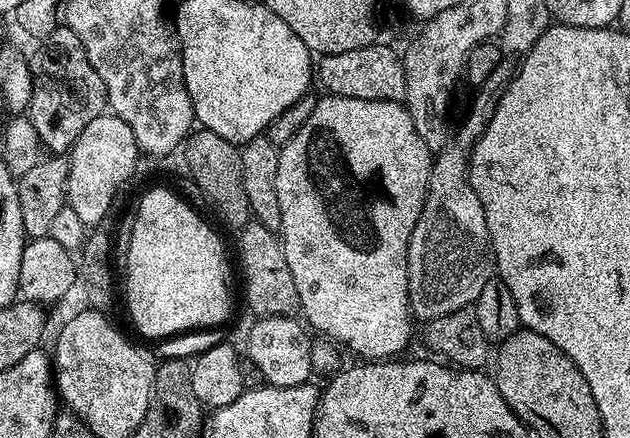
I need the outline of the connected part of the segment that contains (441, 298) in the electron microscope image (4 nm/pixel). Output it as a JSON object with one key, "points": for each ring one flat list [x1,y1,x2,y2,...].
{"points":[[503,61,483,81,479,94,471,101,471,110,459,129,459,134,448,140,444,149,434,154,431,163,431,178,427,188,425,207,417,219,417,227,413,227,413,235,409,239,409,251,407,252,407,270,409,271,409,303,412,314,426,323,437,319,441,315,449,315,458,309,466,309,474,306,481,295,481,287,493,279,493,254,491,252,491,236,485,223,485,207,481,207,481,199,477,199,477,191,473,191,471,181,467,177,467,162,471,152,471,146,489,125,489,119,493,117,493,111,497,109,499,96,505,90,515,75,516,62]]}

